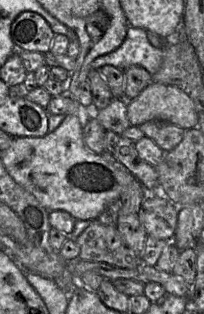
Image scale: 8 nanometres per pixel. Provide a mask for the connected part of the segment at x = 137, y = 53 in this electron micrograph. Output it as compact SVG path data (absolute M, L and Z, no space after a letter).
M129 26L122 44L113 52L102 55L91 63L92 70L99 70L106 65L112 65L120 70L131 66L140 66L151 75L161 67L163 50L153 47L147 37L147 31Z

